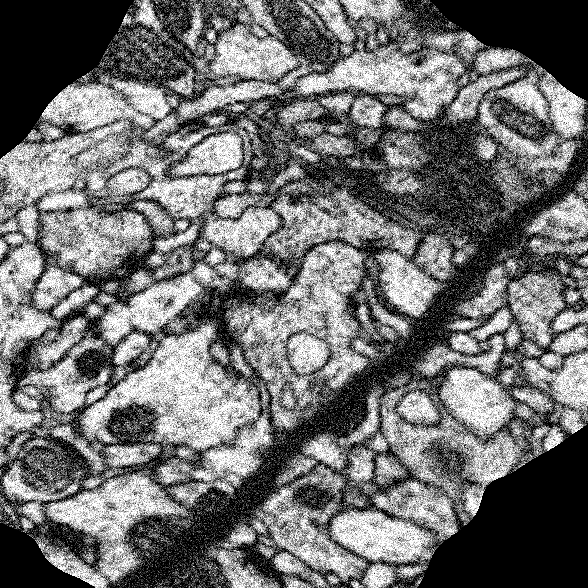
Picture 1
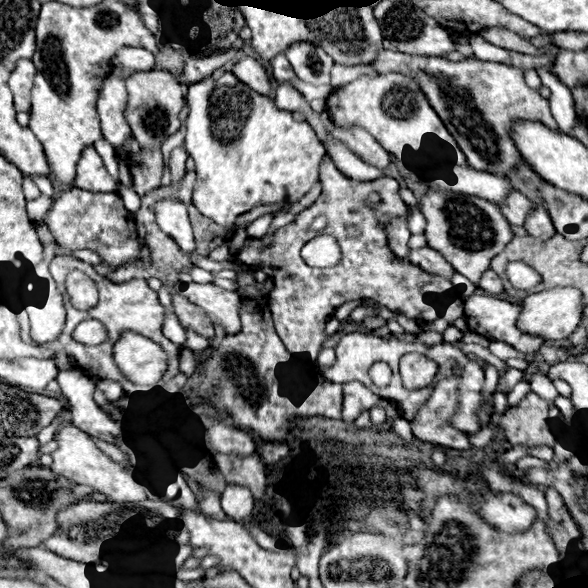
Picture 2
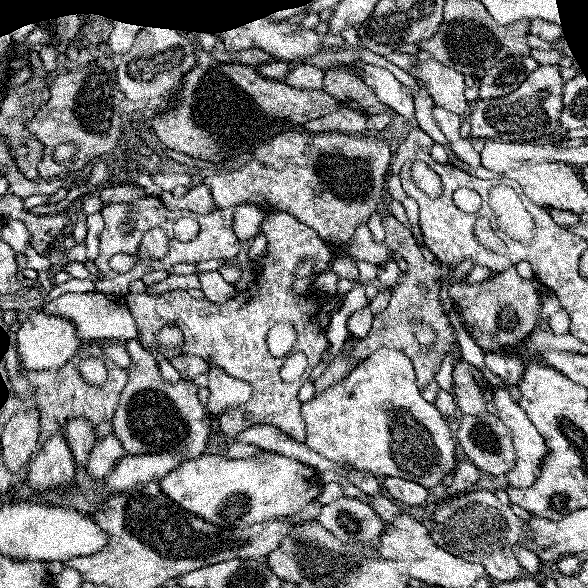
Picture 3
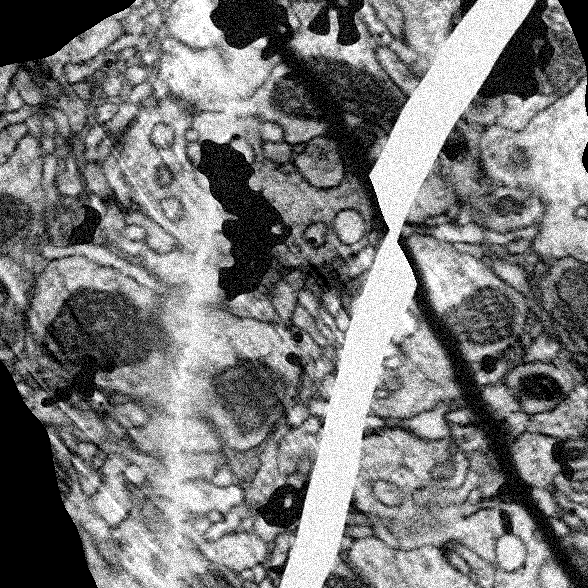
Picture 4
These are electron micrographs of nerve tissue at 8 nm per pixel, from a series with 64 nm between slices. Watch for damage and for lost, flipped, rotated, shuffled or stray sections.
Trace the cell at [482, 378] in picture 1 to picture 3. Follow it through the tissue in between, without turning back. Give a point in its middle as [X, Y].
[44, 341]

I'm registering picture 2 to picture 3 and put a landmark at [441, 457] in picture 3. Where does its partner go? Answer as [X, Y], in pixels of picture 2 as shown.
[208, 102]

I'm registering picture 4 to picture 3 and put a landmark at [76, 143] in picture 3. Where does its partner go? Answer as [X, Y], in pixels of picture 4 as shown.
[22, 185]

